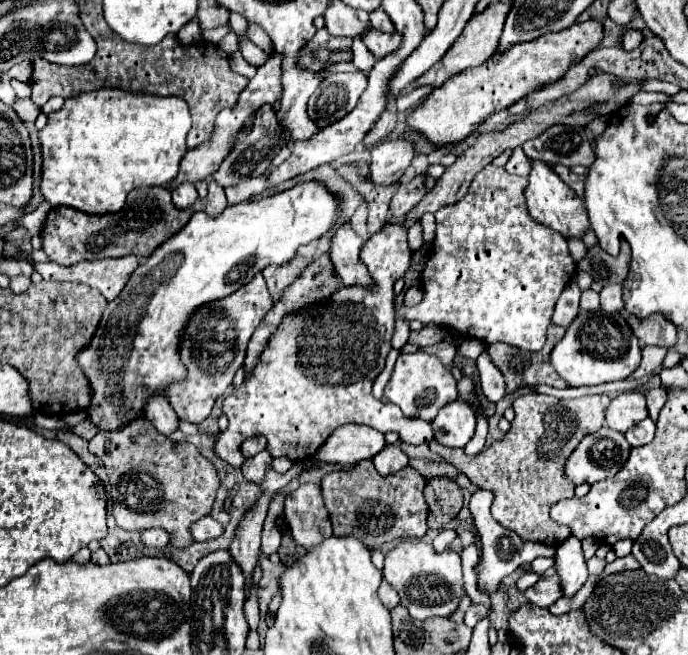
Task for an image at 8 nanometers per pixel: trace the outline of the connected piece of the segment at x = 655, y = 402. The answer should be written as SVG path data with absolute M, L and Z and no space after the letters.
M659 387L659 389L651 389L651 391L647 393L647 409L649 409L649 417L651 417L651 421L657 421L659 411L661 411L663 405L665 405L665 397L667 397L667 391L665 391L663 387Z

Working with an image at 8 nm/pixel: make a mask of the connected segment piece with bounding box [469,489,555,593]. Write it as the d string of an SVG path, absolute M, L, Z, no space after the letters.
M477 489L469 501L469 509L471 509L471 515L473 515L473 523L481 535L481 541L483 541L483 559L481 563L477 565L477 573L479 573L479 585L485 593L491 593L493 589L499 587L501 579L509 573L513 573L517 567L523 567L523 565L529 565L533 559L541 557L541 555L547 555L547 557L553 557L555 555L555 547L553 545L541 545L541 541L537 543L531 543L531 541L523 541L515 531L511 529L505 529L503 525L499 525L493 515L491 515L491 503L493 503L493 497L489 491L485 489Z

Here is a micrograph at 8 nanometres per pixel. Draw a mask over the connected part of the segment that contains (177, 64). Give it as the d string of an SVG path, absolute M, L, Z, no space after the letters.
M85 3L79 7L79 17L85 25L85 29L91 33L91 37L97 43L97 55L87 65L67 67L49 63L41 57L33 59L33 75L31 75L31 99L35 105L47 103L51 97L71 97L81 91L93 91L105 85L123 87L129 91L143 91L153 95L177 95L183 97L191 109L193 127L187 135L187 147L193 149L205 141L211 139L211 133L215 131L215 117L221 109L235 105L239 99L239 93L247 85L247 77L231 71L229 67L229 53L225 53L219 45L201 41L201 57L189 57L189 49L179 43L177 37L165 37L159 45L151 45L151 49L143 49L143 45L131 45L123 41L121 37L115 37L111 33L111 27L107 25L103 17L101 3Z

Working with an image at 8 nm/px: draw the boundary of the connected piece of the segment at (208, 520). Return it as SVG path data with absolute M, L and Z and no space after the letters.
M203 517L201 521L197 521L193 527L191 527L191 533L193 533L193 539L195 541L209 541L209 539L217 539L221 537L225 531L225 527L213 519L213 517Z

